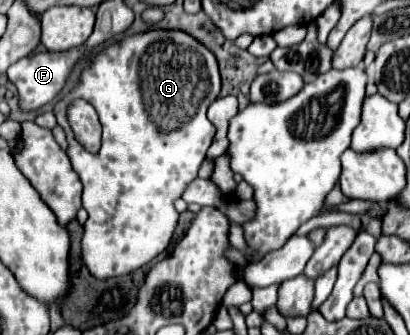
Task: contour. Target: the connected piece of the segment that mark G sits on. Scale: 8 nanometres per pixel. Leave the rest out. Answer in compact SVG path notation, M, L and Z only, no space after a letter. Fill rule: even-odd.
M147 31L103 49L103 53L91 61L91 67L83 71L79 85L55 105L57 123L65 129L69 141L67 155L83 181L83 207L89 219L83 225L85 235L81 251L89 273L97 279L127 275L167 249L179 221L175 201L183 195L187 185L197 179L215 135L215 127L205 113L219 97L219 89L219 67L209 49L181 31ZM75 99L89 101L101 119L103 141L99 153L89 153L73 137L67 109Z

